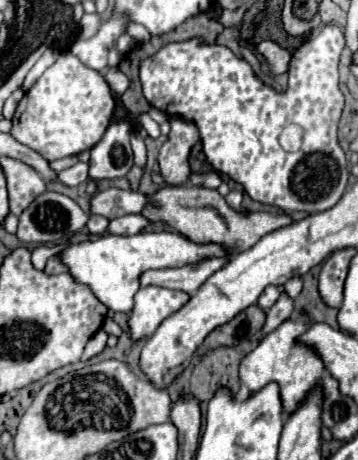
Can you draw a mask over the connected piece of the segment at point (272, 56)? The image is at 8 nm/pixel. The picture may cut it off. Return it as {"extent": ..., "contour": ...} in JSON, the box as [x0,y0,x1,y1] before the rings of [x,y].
{"extent":[256,41,292,75],"contour":[[[260,41],[256,45],[256,49],[266,57],[266,61],[268,61],[268,65],[270,65],[270,69],[272,69],[274,75],[280,75],[280,73],[288,71],[292,55],[286,49],[282,49],[280,45],[276,45],[274,41]]]}

